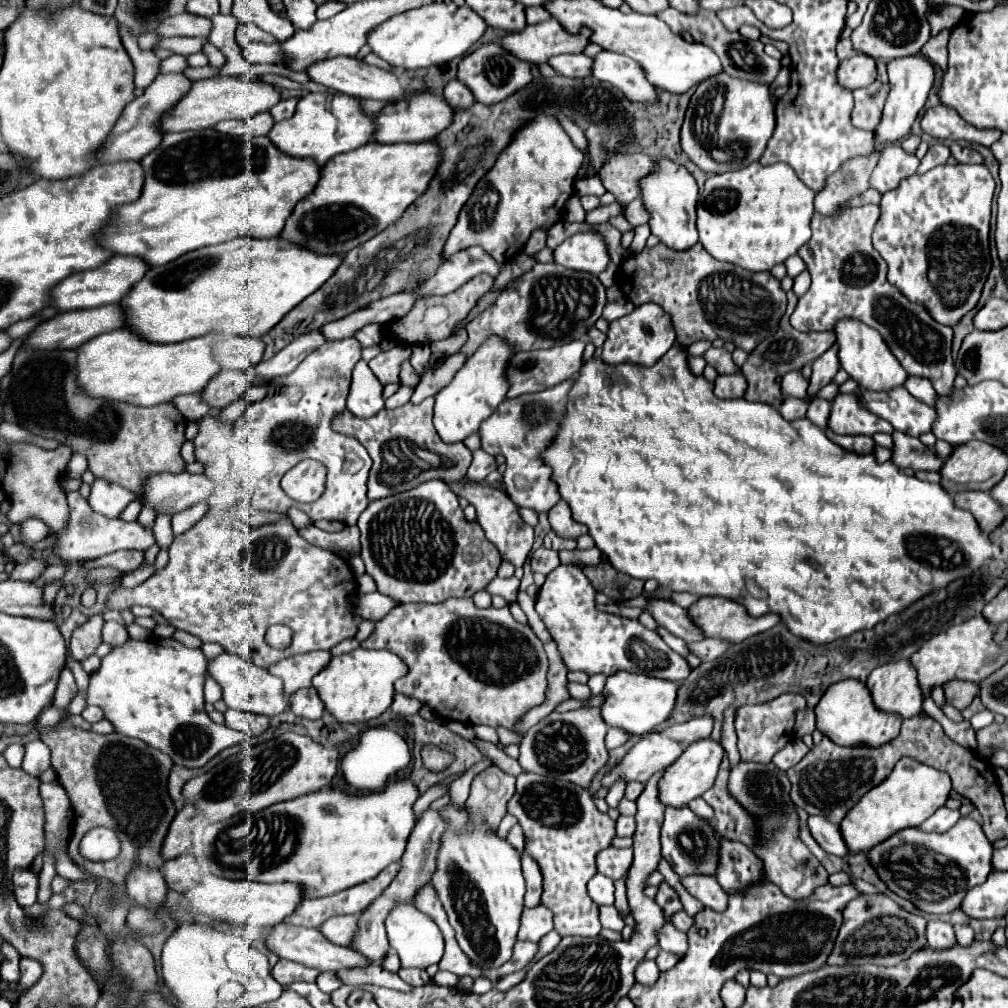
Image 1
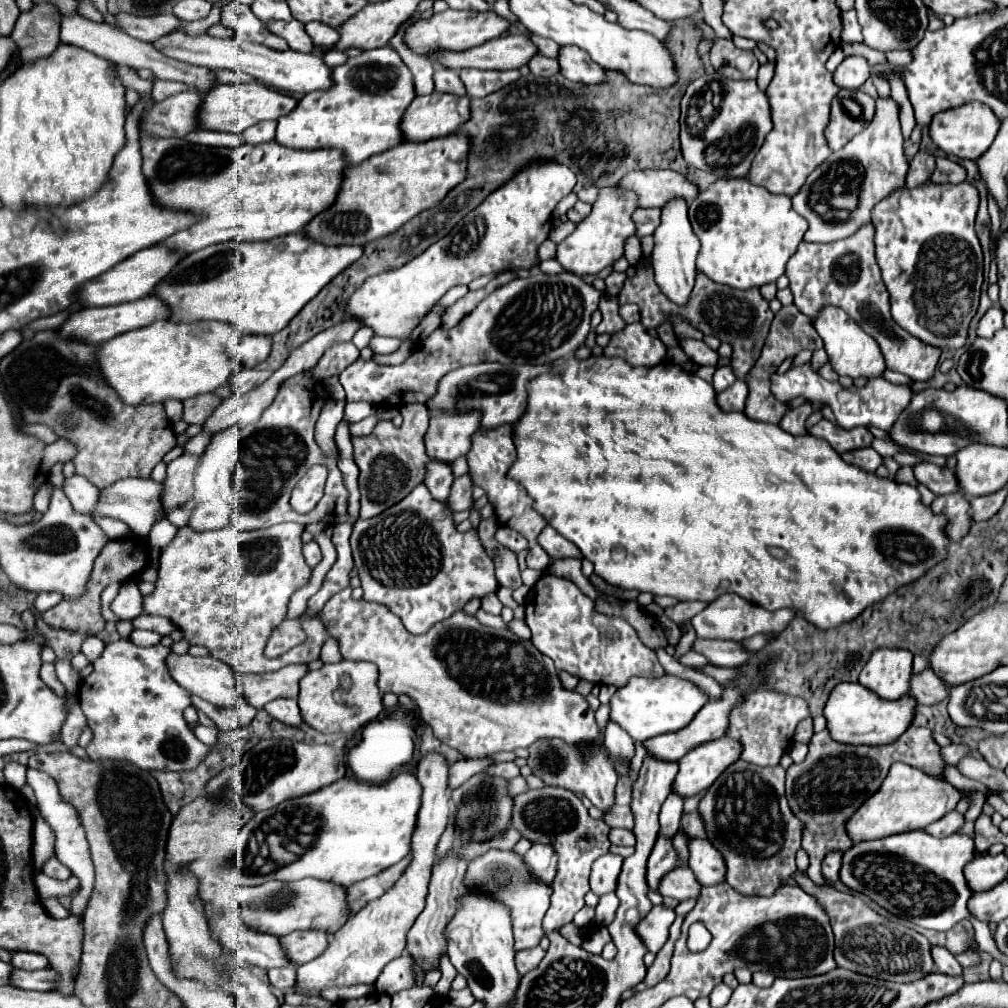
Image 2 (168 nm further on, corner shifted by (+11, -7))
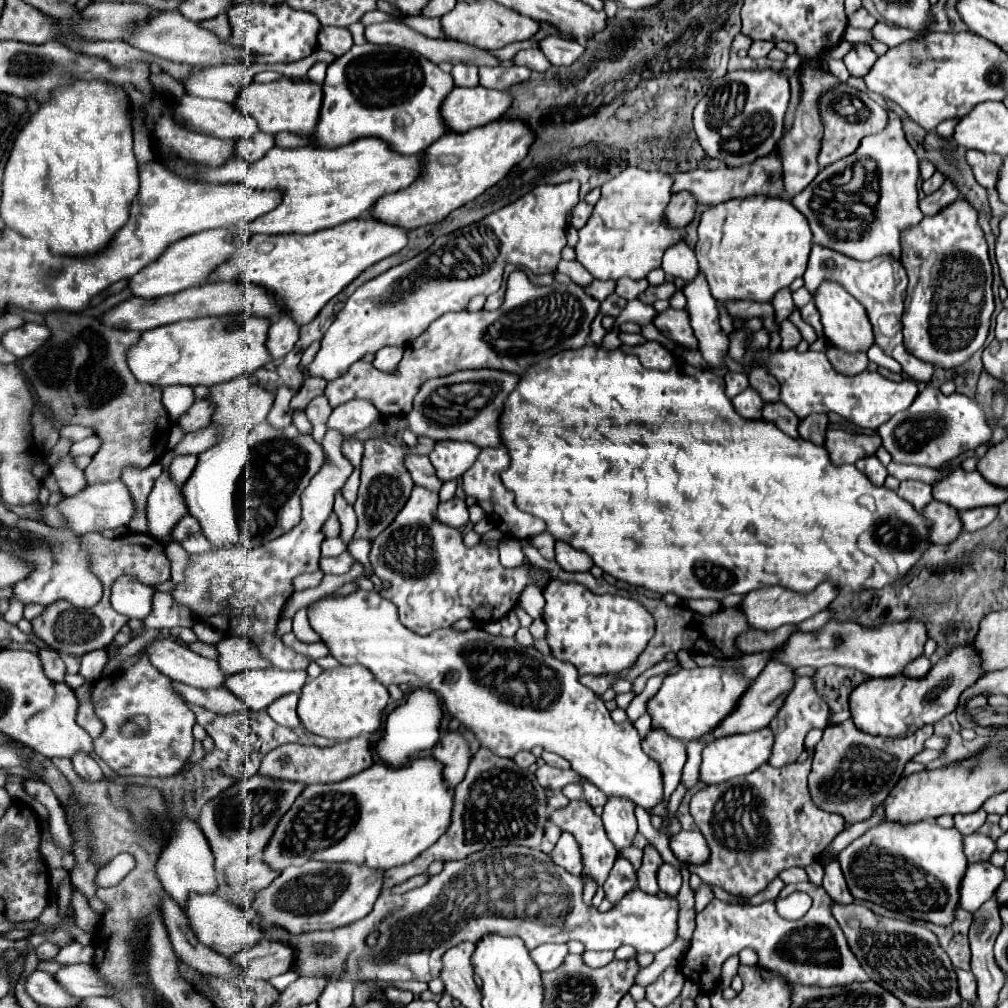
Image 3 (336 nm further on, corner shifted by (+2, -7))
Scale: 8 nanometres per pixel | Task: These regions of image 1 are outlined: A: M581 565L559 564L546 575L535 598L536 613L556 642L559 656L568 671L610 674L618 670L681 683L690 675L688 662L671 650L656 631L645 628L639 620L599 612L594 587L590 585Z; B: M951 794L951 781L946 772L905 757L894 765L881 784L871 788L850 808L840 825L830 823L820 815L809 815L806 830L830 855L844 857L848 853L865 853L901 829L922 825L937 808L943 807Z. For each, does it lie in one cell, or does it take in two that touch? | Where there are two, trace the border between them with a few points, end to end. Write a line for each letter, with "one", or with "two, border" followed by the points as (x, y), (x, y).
A: one
B: two, border (839, 825), (841, 837), (849, 852)

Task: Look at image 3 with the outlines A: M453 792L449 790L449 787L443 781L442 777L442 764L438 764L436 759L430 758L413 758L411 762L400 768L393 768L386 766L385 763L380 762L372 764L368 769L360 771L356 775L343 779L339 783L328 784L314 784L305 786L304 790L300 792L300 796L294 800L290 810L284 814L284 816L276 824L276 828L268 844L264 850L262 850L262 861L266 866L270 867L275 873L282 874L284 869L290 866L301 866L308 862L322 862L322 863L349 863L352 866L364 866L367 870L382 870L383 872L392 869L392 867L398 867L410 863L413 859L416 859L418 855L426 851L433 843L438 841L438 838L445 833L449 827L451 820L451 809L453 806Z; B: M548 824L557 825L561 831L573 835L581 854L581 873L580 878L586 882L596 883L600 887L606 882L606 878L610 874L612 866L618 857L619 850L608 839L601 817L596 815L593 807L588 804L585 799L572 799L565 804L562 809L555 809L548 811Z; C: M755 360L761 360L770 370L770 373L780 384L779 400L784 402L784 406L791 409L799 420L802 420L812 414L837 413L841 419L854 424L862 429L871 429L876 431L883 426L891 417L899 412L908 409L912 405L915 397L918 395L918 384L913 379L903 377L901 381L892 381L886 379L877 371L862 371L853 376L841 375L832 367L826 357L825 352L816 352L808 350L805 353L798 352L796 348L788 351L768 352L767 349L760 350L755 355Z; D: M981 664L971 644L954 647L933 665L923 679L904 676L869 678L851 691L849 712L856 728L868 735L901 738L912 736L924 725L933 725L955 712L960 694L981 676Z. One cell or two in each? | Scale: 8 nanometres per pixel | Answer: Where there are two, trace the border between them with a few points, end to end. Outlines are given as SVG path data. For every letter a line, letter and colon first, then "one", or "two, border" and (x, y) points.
A: one
B: one
C: one
D: one

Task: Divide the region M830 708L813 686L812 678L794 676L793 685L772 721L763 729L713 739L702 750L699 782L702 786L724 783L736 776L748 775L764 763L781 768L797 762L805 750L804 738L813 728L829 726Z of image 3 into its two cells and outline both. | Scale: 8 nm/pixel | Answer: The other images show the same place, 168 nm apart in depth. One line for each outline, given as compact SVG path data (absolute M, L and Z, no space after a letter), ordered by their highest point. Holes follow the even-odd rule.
M794 676L793 685L785 696L780 709L768 724L768 729L773 733L772 754L767 763L771 767L781 768L797 762L798 757L805 750L804 738L813 728L829 726L828 716L830 708L818 694L813 686L812 678Z
M766 726L759 731L713 739L702 750L699 782L702 786L724 783L736 776L748 775L767 763L772 754L773 733Z

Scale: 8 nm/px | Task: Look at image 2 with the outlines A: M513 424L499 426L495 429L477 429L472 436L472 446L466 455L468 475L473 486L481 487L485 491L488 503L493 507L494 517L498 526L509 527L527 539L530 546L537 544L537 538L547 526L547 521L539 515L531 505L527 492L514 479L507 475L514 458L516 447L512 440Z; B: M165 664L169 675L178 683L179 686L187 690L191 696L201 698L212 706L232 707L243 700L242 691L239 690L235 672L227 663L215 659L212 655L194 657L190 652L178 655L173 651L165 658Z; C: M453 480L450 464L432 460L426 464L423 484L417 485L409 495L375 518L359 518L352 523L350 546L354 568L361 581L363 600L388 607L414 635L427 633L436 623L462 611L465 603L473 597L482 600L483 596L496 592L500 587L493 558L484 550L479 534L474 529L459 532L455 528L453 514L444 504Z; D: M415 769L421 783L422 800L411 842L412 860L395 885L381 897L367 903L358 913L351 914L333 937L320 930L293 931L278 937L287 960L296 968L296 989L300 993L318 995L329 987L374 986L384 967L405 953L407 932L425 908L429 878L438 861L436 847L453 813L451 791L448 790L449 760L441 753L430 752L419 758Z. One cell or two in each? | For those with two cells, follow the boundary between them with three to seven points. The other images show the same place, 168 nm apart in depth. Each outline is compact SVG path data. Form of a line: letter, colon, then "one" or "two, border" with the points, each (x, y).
A: one
B: one
C: two, border (424, 483), (428, 492), (435, 499), (443, 502)
D: two, border (329, 937), (326, 948), (320, 954), (309, 962), (301, 963), (296, 968)

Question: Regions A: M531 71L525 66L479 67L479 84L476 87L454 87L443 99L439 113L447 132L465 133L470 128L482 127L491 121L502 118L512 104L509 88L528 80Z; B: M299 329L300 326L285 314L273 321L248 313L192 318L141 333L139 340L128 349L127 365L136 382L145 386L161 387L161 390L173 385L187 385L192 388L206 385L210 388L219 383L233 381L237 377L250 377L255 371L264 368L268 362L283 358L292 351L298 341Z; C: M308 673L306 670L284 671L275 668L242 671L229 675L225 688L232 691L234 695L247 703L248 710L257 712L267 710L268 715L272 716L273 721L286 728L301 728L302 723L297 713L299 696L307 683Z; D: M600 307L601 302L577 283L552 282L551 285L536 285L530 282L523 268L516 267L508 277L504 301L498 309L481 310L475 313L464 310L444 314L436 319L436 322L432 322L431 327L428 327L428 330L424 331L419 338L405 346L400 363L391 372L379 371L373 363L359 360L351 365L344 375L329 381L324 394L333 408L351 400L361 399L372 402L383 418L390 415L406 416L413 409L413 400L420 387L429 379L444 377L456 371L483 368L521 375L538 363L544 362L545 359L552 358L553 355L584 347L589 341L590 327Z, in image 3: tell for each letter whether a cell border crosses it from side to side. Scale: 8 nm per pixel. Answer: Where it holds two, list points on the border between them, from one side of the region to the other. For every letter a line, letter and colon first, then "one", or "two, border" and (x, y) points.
A: two, border (478, 84), (488, 88), (508, 90)
B: two, border (272, 321), (266, 331), (264, 343), (267, 353), (273, 359)
C: two, border (299, 695), (296, 693), (284, 694), (277, 698), (267, 709)
D: one

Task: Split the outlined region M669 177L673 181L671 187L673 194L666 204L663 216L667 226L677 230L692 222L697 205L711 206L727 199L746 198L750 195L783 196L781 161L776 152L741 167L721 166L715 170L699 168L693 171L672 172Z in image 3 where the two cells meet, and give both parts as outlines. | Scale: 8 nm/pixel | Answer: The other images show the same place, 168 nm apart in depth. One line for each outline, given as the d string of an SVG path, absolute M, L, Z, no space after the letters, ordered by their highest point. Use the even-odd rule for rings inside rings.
M776 152L741 167L721 166L715 170L699 168L693 171L672 172L669 177L673 181L671 192L673 194L687 192L692 195L697 205L711 206L727 199L746 198L750 195L783 196L781 161Z
M687 192L672 194L664 209L664 222L672 229L681 230L692 222L696 206L695 199Z

